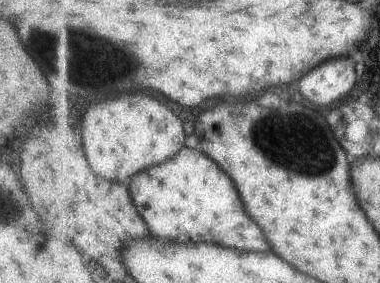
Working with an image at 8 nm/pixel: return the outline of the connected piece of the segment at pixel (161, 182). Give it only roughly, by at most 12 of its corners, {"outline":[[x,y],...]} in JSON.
{"outline":[[185,146],[131,189],[153,235],[269,251],[217,160]]}

